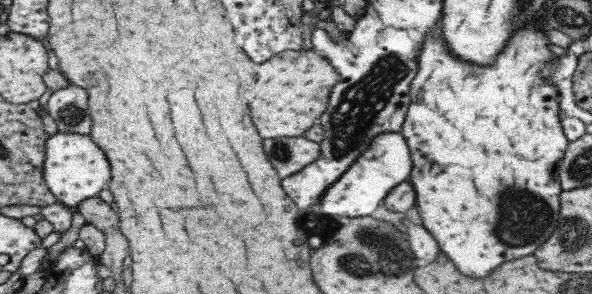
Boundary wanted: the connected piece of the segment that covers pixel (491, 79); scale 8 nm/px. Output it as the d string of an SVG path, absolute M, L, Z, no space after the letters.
M441 22L437 26L439 26L439 30L427 32L427 40L425 40L425 46L423 46L421 58L419 58L419 72L417 72L411 88L412 103L408 110L408 119L403 124L400 133L405 136L412 153L415 168L413 168L412 177L409 180L418 192L417 209L419 215L423 214L421 218L425 228L429 228L431 234L439 240L441 250L449 256L449 260L455 264L455 268L461 268L461 274L465 274L469 278L485 278L485 276L489 276L489 270L497 268L499 264L503 264L507 260L515 260L515 258L533 254L557 226L557 216L559 216L557 164L565 153L568 141L565 139L559 121L557 88L547 84L543 78L543 69L553 54L548 49L549 40L545 36L544 29L539 34L539 30L535 28L537 24L533 24L533 26L527 26L527 28L515 32L513 44L509 44L509 48L505 48L505 56L501 56L501 60L497 60L497 64L493 64L489 68L473 66L473 64L465 64L465 62L459 62L453 56L449 56L447 46L443 48Z

